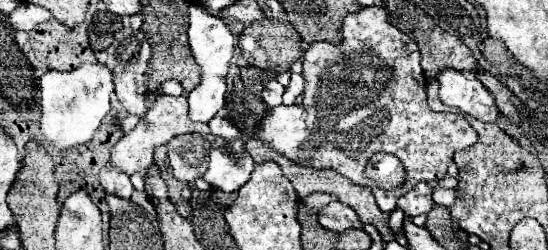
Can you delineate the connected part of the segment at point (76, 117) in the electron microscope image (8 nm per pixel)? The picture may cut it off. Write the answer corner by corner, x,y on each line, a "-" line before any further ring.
84,63
74,71
46,71
40,77
40,129
44,137
58,149
82,145
92,139
94,131
110,111
114,77
106,65

